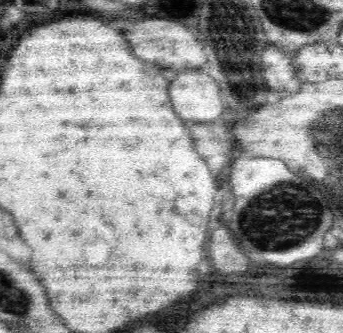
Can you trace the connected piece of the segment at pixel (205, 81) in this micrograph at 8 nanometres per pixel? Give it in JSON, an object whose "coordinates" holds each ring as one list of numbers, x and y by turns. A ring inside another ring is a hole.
{"coordinates":[[187,69,169,82,169,98,183,120,209,123,223,114,217,82,201,72]]}

